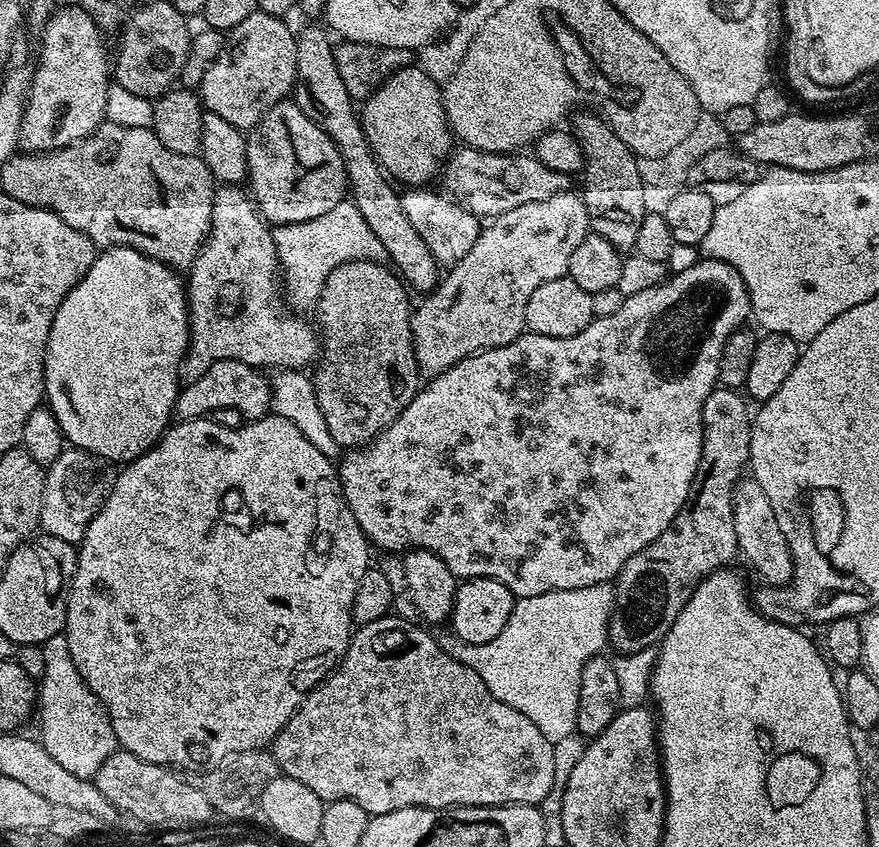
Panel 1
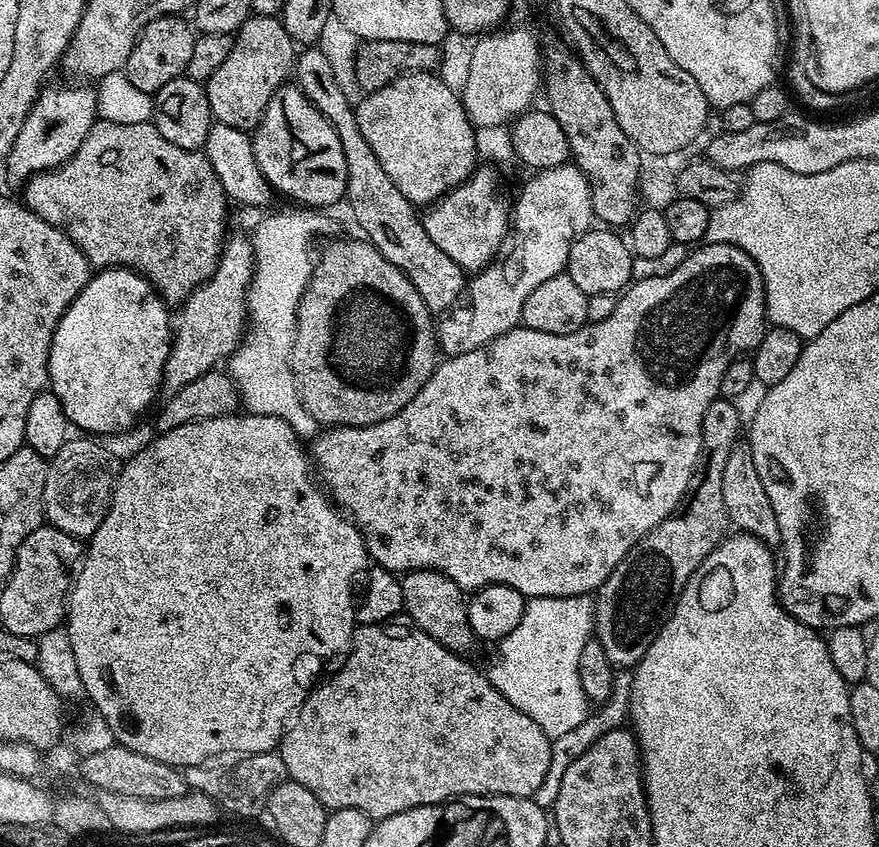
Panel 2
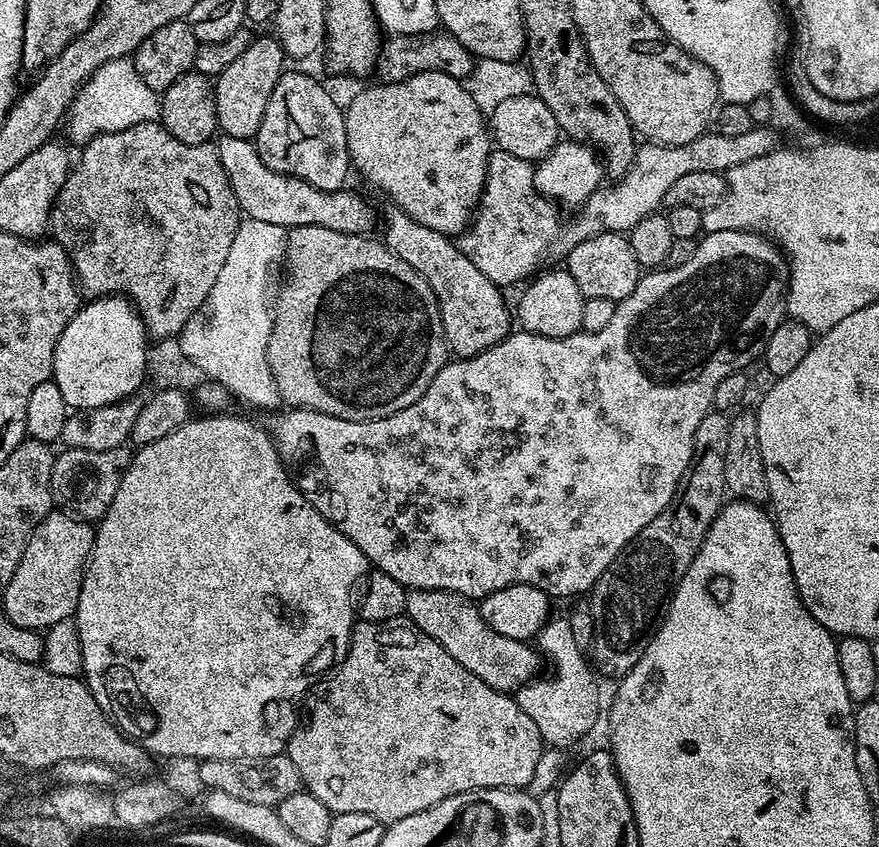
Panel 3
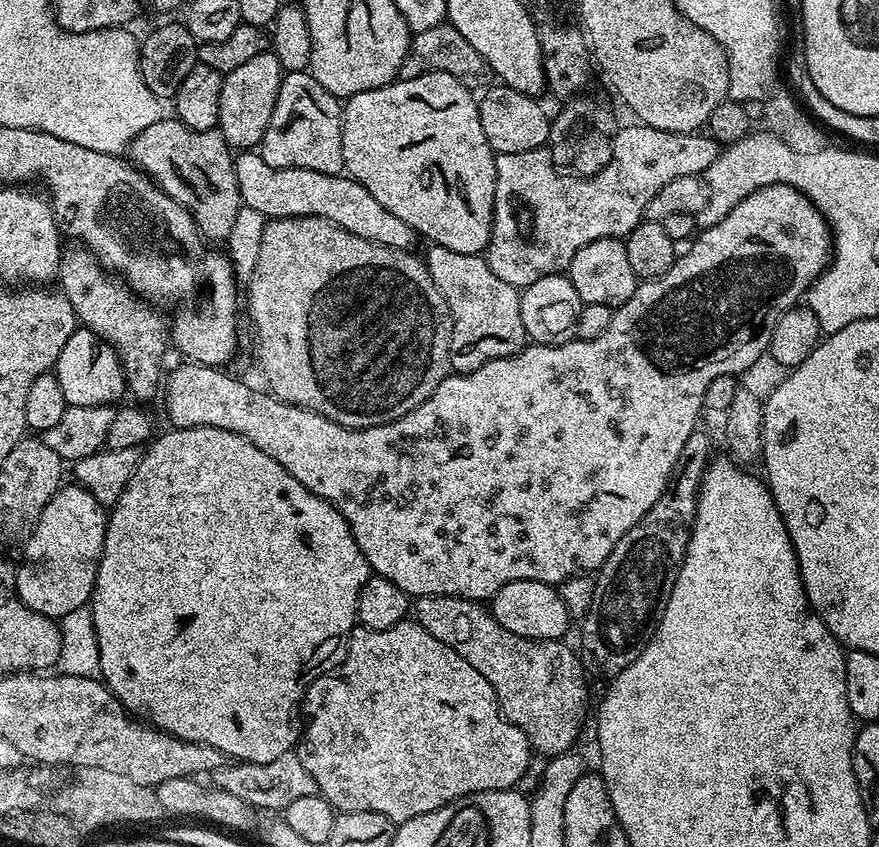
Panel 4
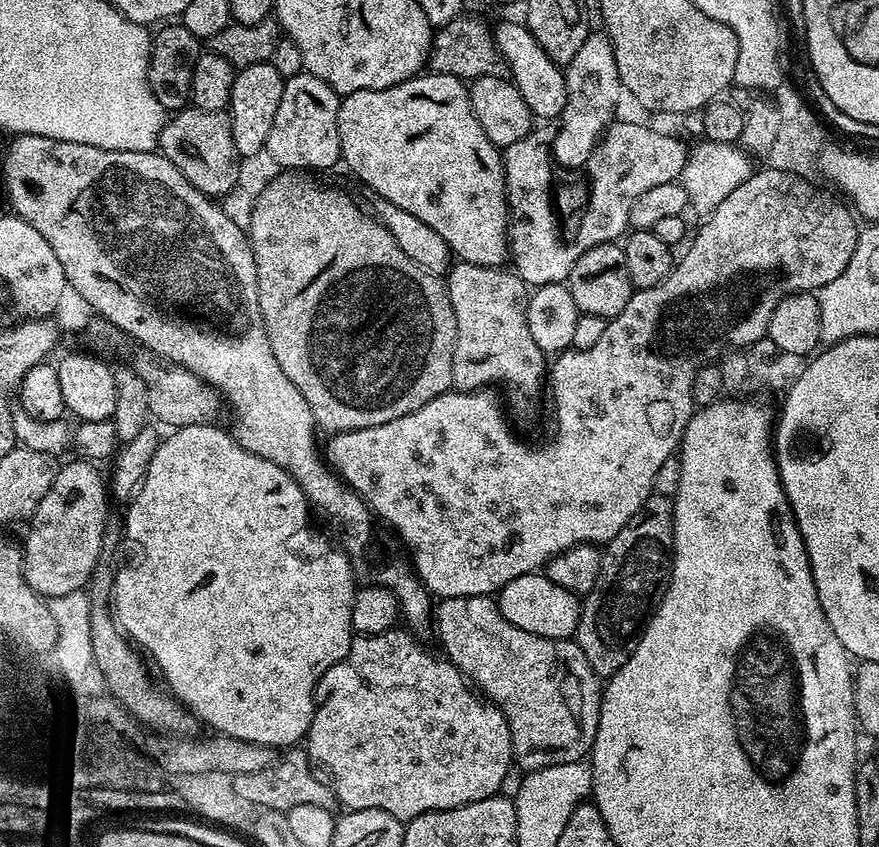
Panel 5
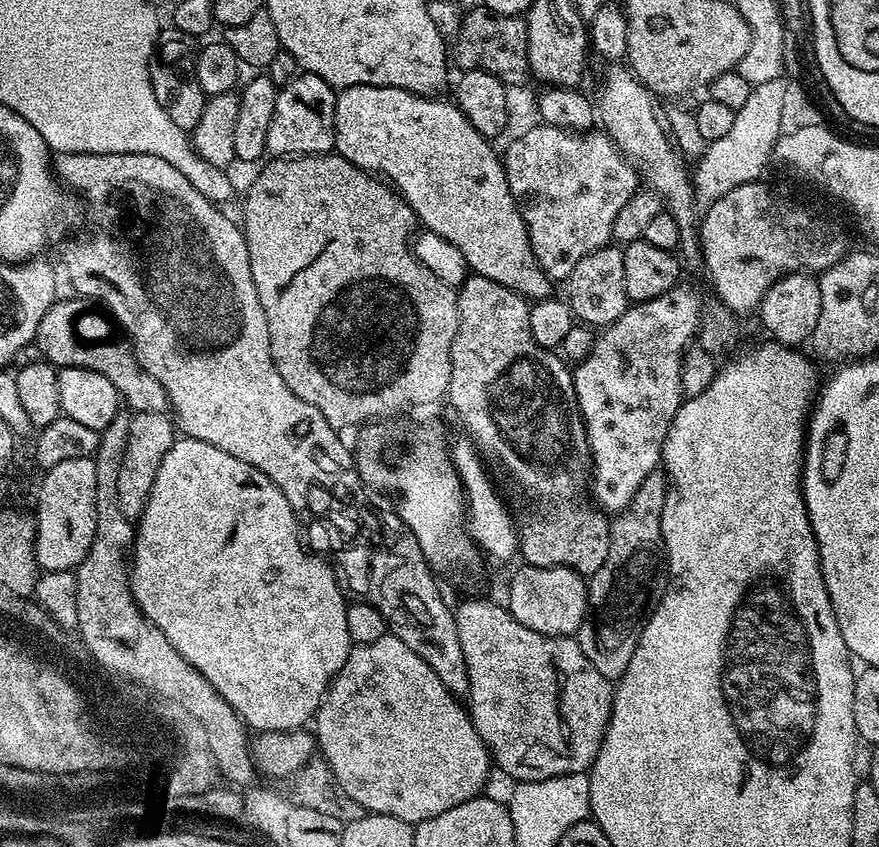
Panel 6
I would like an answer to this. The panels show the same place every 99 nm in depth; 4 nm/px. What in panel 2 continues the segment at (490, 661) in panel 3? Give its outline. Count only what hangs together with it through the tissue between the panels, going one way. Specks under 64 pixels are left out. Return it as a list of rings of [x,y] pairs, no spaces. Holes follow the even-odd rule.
[[[431,568],[403,573],[400,585],[407,619],[452,652],[468,654],[472,644],[474,645],[474,637],[468,621],[465,589],[459,588],[453,580],[443,576],[441,572],[433,572]]]

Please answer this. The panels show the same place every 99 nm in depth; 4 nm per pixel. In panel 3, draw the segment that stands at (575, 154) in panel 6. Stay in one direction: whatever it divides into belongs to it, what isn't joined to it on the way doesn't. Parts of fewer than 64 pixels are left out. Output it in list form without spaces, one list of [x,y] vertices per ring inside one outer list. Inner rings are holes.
[[[754,126],[746,130],[746,134],[722,134],[718,130],[709,130],[703,136],[694,138],[694,142],[685,144],[641,143],[637,147],[630,170],[626,170],[626,174],[612,182],[609,188],[601,186],[594,194],[590,194],[588,201],[575,209],[576,217],[569,224],[564,224],[563,218],[560,217],[561,209],[547,196],[542,196],[536,191],[534,168],[529,161],[514,158],[499,150],[489,151],[484,192],[480,195],[480,203],[476,206],[470,227],[458,237],[459,250],[466,254],[466,258],[470,258],[470,262],[474,262],[474,266],[478,266],[478,270],[482,270],[482,274],[486,274],[486,278],[490,278],[490,282],[507,286],[516,284],[519,280],[527,281],[547,265],[544,264],[547,260],[552,260],[555,256],[567,257],[568,251],[586,238],[597,236],[600,232],[631,232],[634,226],[638,226],[638,222],[642,222],[644,216],[653,215],[663,205],[666,190],[670,190],[671,184],[677,178],[682,178],[682,174],[694,174],[698,170],[726,174],[734,166],[742,166],[742,162],[762,158],[762,154],[773,151],[778,144],[776,139],[777,133],[771,127]]]

